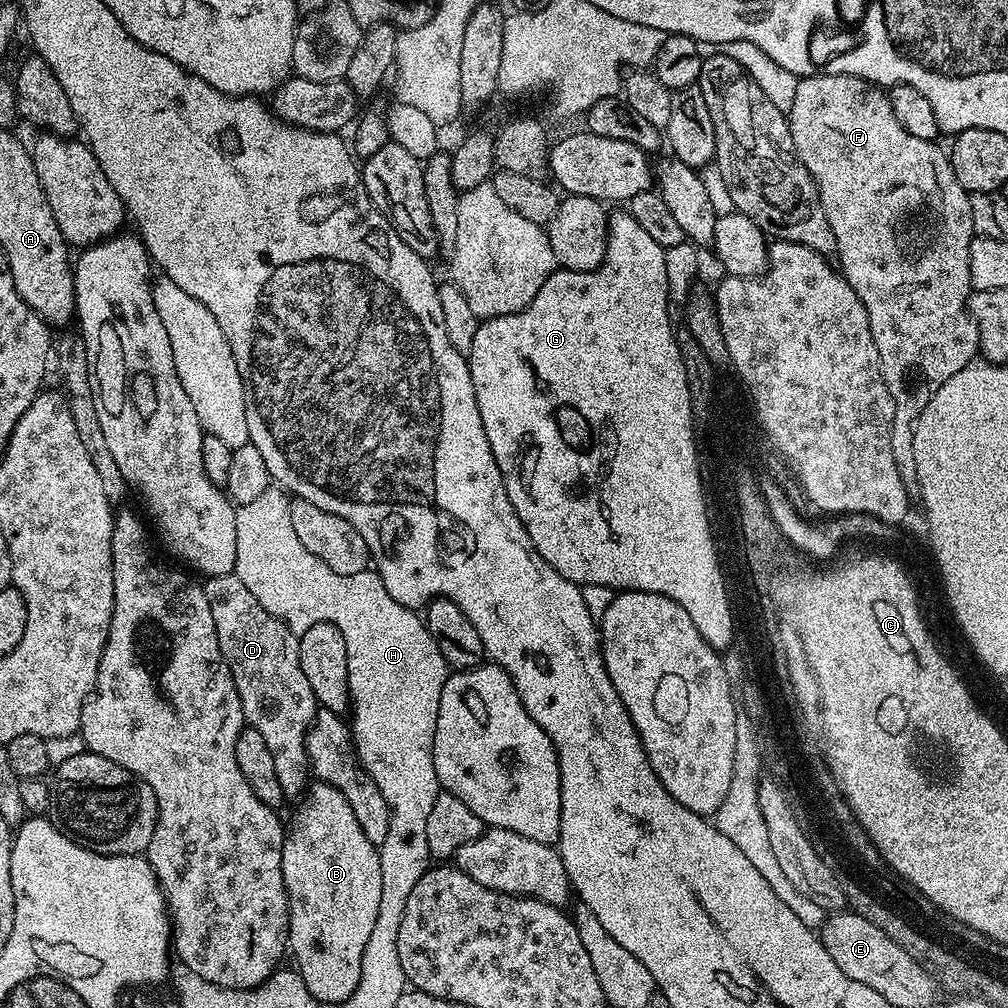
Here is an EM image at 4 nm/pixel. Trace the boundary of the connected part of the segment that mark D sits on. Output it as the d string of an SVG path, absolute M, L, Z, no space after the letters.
M235 574L209 576L203 586L206 602L210 602L210 614L214 614L218 646L230 666L244 719L262 734L266 746L270 746L274 770L285 797L299 797L310 784L306 737L316 718L318 705L310 682L306 682L306 674L302 674L297 633L267 612Z

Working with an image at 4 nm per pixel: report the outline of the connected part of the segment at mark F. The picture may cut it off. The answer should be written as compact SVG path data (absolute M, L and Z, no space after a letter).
M817 72L815 76L805 76L798 79L798 90L794 90L794 106L788 116L788 127L792 130L792 141L796 147L796 156L806 166L806 170L812 176L812 181L816 183L816 189L820 195L822 202L822 210L826 214L826 222L830 222L830 230L834 230L834 238L836 239L835 255L840 256L840 264L838 263L839 271L842 273L845 280L858 294L858 298L862 302L862 306L866 306L866 314L870 322L870 334L874 334L874 346L878 346L878 358L882 366L882 378L886 382L886 390L890 390L890 398L894 398L894 422L890 430L890 450L894 450L894 462L898 465L898 475L902 478L902 486L908 491L909 497L916 498L920 494L920 483L918 482L918 465L914 458L914 430L918 418L922 414L922 410L926 410L926 406L930 402L930 398L934 398L934 394L938 394L938 386L942 386L942 382L954 378L954 374L958 374L958 370L962 370L962 366L973 363L977 359L980 352L980 335L978 334L978 326L972 315L968 313L968 297L972 295L974 289L972 287L972 279L970 278L970 242L973 238L972 223L970 222L970 202L968 201L969 193L962 186L962 182L958 182L958 178L954 174L954 166L952 165L949 153L944 152L939 148L939 143L923 140L922 138L914 138L914 134L909 134L907 130L902 130L898 118L894 118L894 110L890 110L890 102L888 101L888 93L883 87L871 84L868 80L863 80L857 76L847 76L846 74L826 74L825 72Z

